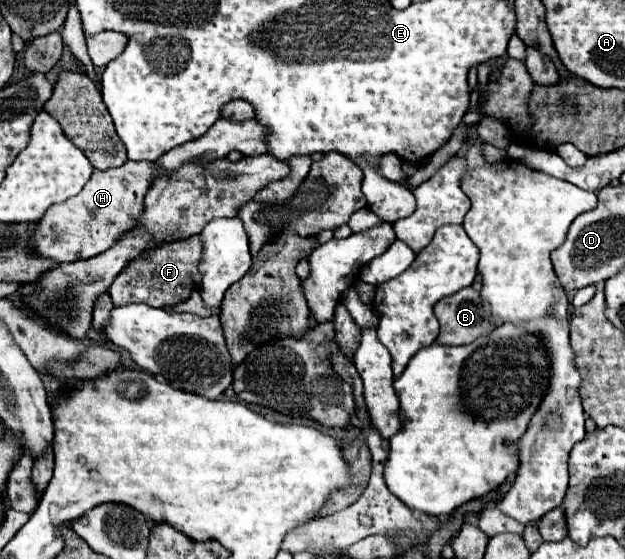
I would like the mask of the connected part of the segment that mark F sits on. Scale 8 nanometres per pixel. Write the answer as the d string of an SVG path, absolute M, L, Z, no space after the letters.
M192 235L182 241L172 241L156 247L154 251L148 251L142 259L136 259L130 267L126 265L124 271L114 279L110 287L110 297L116 307L128 305L128 303L146 303L152 307L170 307L174 303L180 303L188 299L192 289L200 287L200 273L198 273L198 261L200 261L202 243L198 235Z

